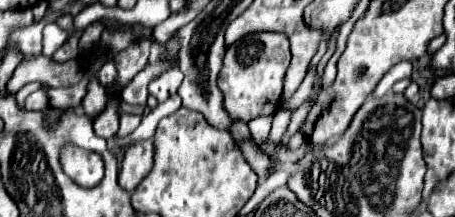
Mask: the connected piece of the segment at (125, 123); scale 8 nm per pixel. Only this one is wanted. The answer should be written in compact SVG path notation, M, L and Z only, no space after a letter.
M121 111L121 115L119 115L119 133L117 135L121 135L121 137L131 135L137 129L139 123L141 123L141 115L129 115L129 113Z

